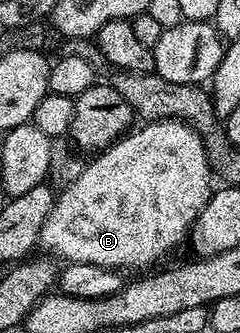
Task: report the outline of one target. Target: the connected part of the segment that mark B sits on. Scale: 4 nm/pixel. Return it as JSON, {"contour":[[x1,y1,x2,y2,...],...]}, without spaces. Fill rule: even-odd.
{"contour":[[167,118,163,122,148,122,140,125,138,128,132,129,123,135,118,142,108,146,106,150,94,155,84,165,81,176,77,176,77,180,73,180,73,184,62,187,61,193,55,199,55,207,49,212,49,216,45,220,45,224,39,233,38,245,44,246,48,255,54,256,59,260,67,262,84,262,85,264,97,264,98,266,108,266,110,270,122,271,123,266,128,266,131,270,142,271,144,268,151,268,158,258,163,258,167,254,167,250,175,250,179,245,188,241,191,233,191,227,198,220,200,212,203,211,207,204,207,199,212,193,213,171,207,160,207,147,205,138,200,131,194,126,188,126,185,122,178,122,175,118]]}

